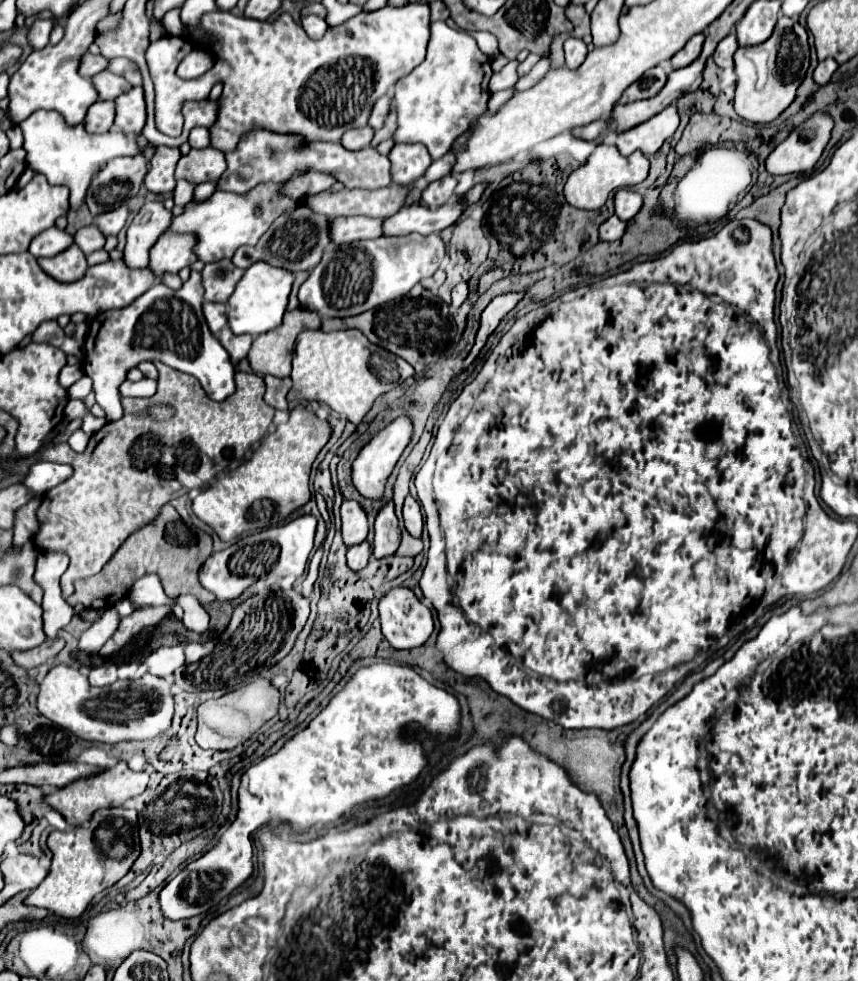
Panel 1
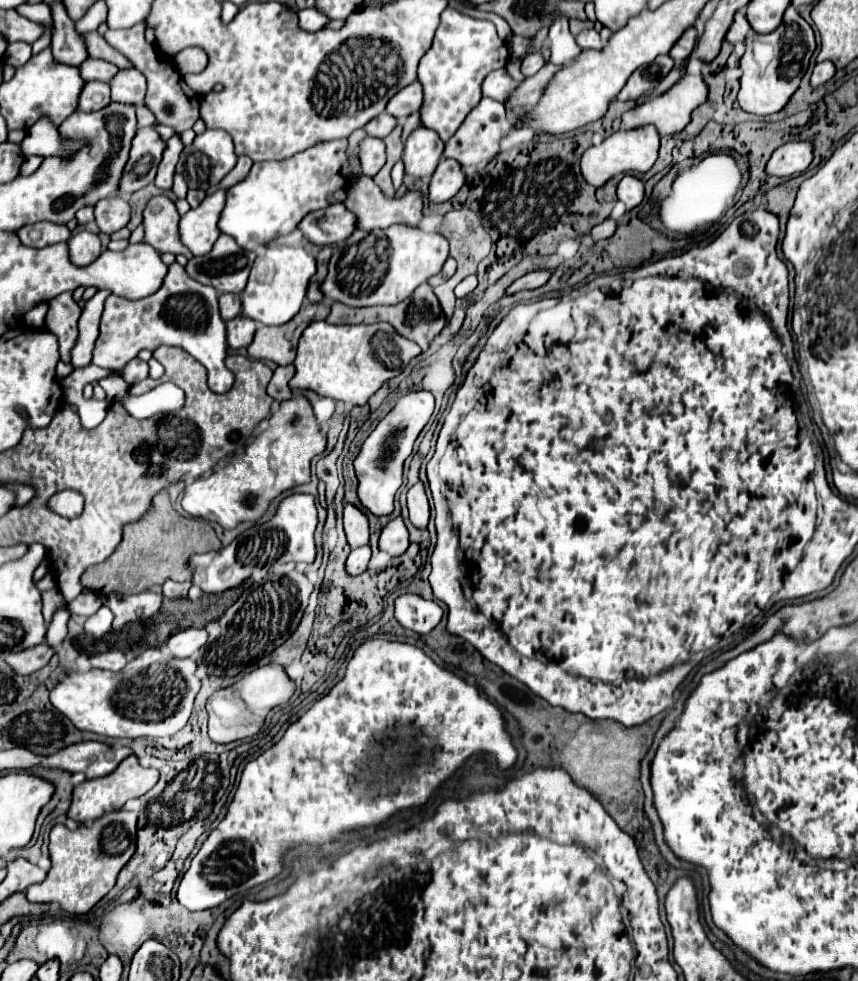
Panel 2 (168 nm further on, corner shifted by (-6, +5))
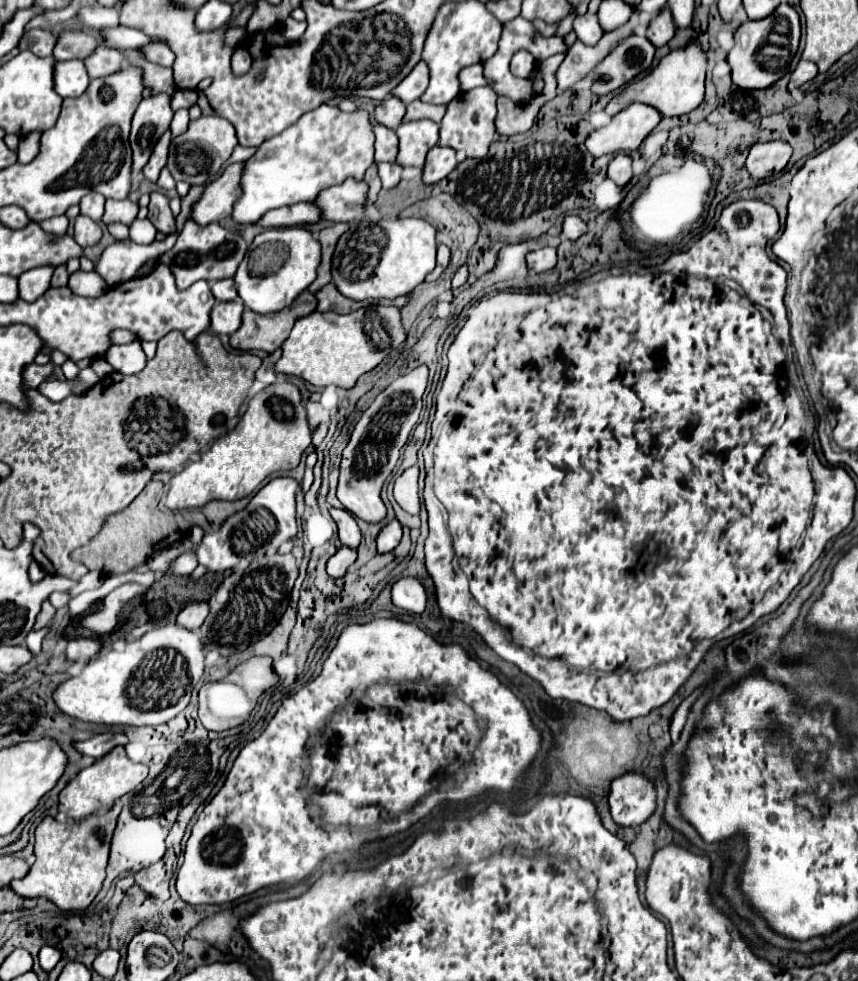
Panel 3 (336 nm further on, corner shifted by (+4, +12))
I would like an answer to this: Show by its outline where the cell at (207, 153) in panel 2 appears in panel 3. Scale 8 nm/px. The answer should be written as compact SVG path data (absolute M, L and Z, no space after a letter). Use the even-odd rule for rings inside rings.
M201 116L195 122L189 122L189 130L171 140L167 168L175 180L189 182L191 186L203 184L209 176L217 174L221 164L231 156L237 146L235 128L221 116Z

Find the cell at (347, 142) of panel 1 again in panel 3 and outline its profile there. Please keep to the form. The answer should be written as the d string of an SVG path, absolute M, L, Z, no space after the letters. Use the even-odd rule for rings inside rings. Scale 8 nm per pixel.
M389 96L375 106L373 120L377 124L383 124L383 126L391 128L391 130L397 130L397 126L403 122L403 114L405 114L405 104L401 100Z

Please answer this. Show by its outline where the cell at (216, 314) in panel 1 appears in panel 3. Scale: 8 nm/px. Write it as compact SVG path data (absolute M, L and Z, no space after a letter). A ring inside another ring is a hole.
M219 280L219 282L215 282L211 286L211 292L213 292L215 300L219 300L219 302L229 302L229 300L237 298L237 290L235 290L233 280Z

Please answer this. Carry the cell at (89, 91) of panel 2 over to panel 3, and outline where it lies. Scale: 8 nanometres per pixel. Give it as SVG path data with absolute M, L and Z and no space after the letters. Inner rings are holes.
M81 60L55 62L55 92L63 98L79 98L87 86L89 76Z

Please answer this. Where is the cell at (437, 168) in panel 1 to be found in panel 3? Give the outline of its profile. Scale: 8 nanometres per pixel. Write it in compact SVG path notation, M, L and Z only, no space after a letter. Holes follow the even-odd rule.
M473 88L469 92L461 92L449 106L441 120L439 128L439 144L449 146L453 150L463 150L467 158L485 158L489 152L489 144L495 136L495 100L497 94L493 94L491 88Z

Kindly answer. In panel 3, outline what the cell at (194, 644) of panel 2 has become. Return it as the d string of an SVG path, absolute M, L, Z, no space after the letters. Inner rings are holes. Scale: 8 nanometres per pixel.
M191 602L191 604L187 604L187 606L179 612L177 624L183 626L183 628L187 628L187 630L193 630L193 632L195 632L195 630L201 628L203 620L207 618L207 614L209 614L207 602Z

